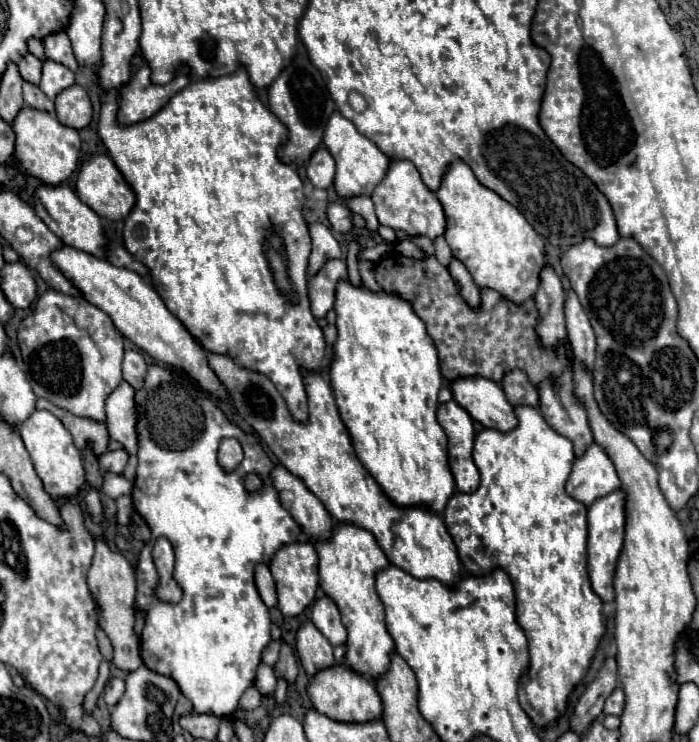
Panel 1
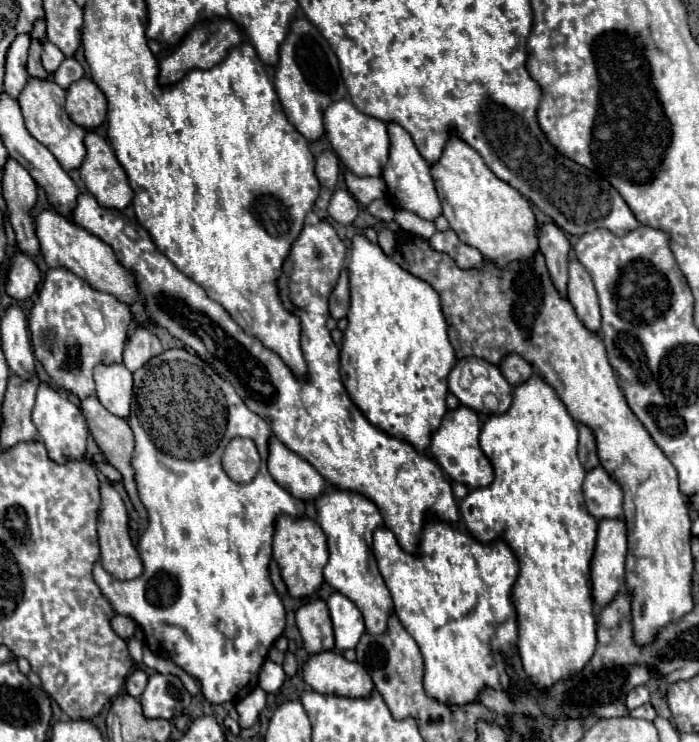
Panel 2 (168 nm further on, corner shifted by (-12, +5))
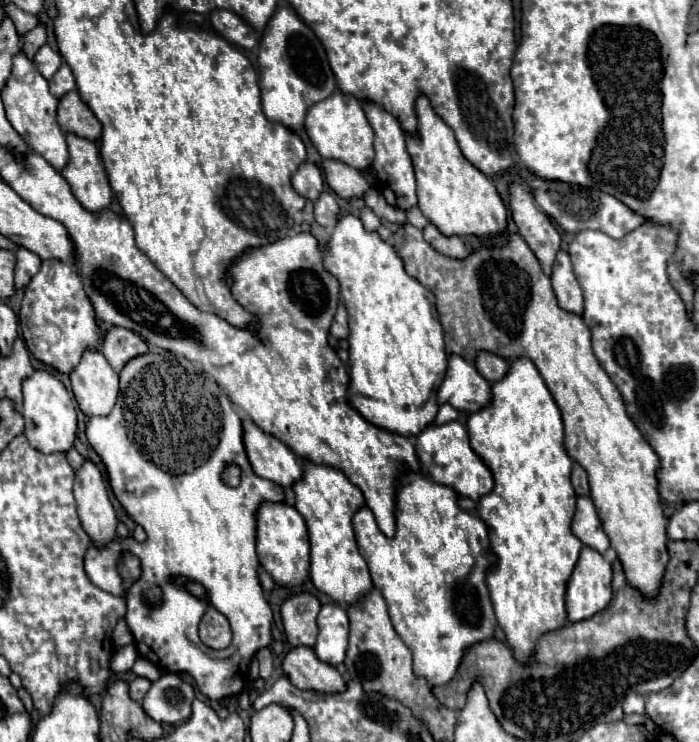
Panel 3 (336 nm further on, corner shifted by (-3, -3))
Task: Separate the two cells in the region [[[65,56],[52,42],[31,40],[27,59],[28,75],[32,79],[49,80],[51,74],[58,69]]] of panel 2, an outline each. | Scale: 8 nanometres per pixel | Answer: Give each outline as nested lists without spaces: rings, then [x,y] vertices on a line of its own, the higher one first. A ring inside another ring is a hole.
[[[31,40],[27,59],[28,75],[30,75],[32,79],[49,80],[51,74],[45,72],[44,67],[42,67],[41,52],[42,43],[38,42],[38,40]]]
[[[45,40],[44,43],[42,43],[41,63],[45,72],[48,72],[48,74],[54,73],[64,58],[64,54],[60,51],[60,48],[55,46],[55,44],[48,42],[48,40]]]

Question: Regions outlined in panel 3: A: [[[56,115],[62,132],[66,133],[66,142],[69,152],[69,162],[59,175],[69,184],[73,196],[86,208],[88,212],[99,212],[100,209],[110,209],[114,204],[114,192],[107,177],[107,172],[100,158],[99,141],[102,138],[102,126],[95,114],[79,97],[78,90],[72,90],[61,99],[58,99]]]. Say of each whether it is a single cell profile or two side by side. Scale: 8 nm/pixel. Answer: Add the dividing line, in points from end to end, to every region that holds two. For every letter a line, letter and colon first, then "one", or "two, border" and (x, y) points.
A: two, border (66, 133), (72, 132), (86, 137), (93, 142), (98, 142)

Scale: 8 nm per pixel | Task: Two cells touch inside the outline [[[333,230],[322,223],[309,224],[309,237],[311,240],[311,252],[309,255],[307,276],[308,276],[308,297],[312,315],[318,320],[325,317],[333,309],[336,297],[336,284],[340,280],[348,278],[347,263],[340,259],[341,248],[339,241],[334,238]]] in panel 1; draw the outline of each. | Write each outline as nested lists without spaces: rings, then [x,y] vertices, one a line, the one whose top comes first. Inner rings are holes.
[[[322,223],[309,224],[311,252],[307,268],[308,278],[323,268],[328,259],[341,257],[341,245],[334,238],[333,233],[331,228],[329,229]]]
[[[340,258],[326,261],[314,276],[308,279],[308,297],[312,315],[318,320],[333,309],[336,297],[336,284],[348,278],[347,263]]]

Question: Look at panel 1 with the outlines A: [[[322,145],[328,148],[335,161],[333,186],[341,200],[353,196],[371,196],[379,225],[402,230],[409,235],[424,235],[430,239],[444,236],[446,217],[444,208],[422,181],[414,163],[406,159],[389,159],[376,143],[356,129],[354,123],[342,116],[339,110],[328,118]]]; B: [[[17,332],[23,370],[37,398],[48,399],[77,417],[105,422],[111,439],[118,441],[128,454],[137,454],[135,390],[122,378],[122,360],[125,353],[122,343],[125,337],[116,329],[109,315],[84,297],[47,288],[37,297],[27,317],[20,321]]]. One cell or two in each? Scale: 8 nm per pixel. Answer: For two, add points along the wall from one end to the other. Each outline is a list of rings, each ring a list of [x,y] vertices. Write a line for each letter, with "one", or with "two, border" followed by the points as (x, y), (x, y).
A: two, border (391, 160), (383, 178), (373, 188), (371, 196)
B: two, border (122, 379), (105, 397), (105, 422)

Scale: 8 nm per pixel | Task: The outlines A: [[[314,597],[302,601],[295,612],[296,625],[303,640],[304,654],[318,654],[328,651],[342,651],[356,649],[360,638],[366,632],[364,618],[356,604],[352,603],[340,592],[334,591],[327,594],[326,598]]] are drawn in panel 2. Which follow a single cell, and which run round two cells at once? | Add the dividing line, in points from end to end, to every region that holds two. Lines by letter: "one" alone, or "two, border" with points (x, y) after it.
A: two, border (324, 598), (331, 619), (335, 650)

